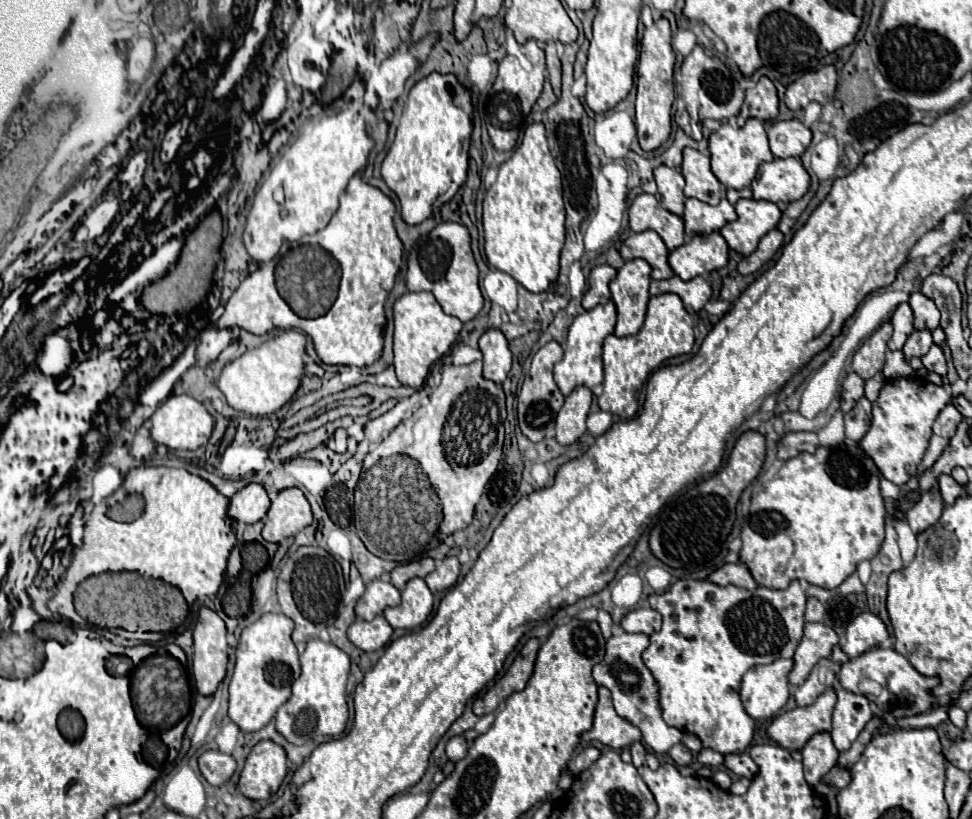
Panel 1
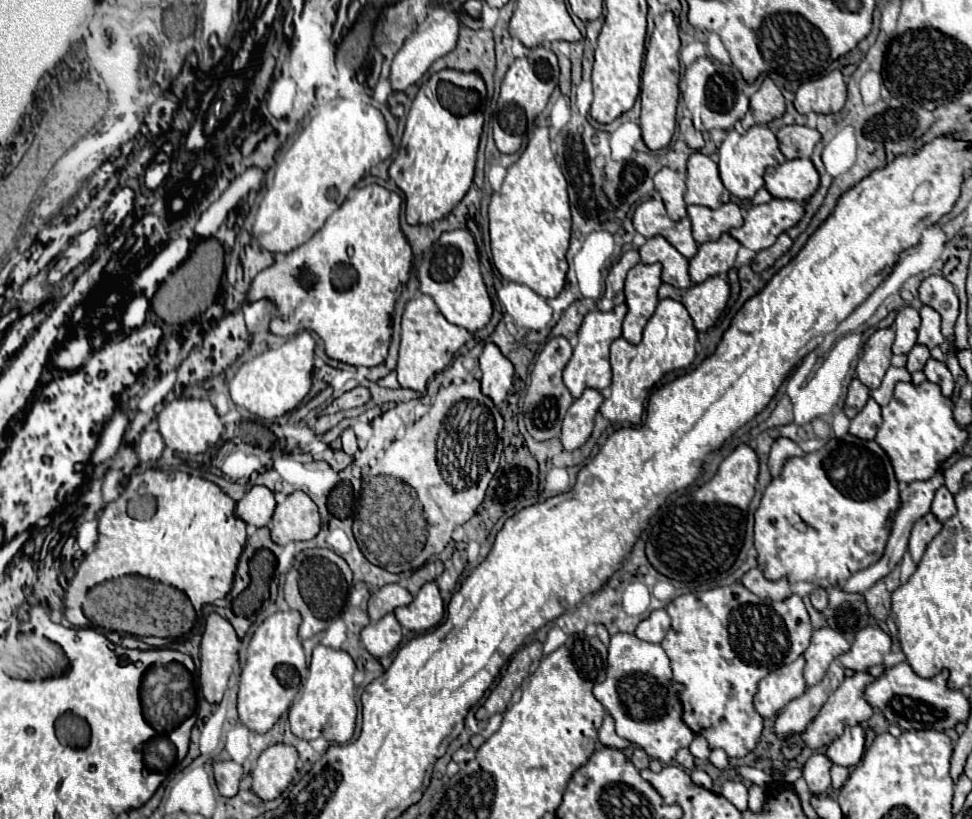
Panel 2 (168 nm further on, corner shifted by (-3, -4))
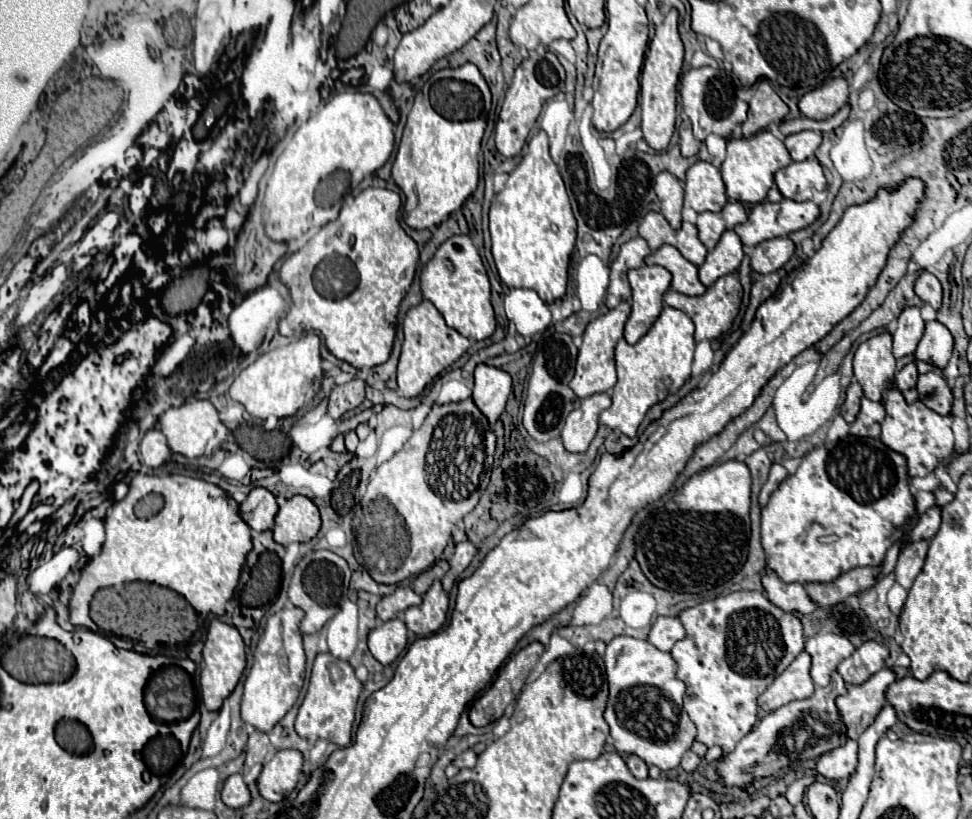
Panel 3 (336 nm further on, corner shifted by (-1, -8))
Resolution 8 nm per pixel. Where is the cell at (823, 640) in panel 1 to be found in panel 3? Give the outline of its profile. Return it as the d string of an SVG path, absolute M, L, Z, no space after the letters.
M819 632L807 640L805 650L813 658L811 676L815 686L827 686L831 680L831 672L841 660L853 654L855 646L845 636L833 632Z

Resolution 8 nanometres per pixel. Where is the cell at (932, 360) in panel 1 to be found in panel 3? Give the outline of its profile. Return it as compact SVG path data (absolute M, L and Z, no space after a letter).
M937 372L921 374L919 382L917 382L917 392L919 392L919 400L933 412L937 412L941 416L947 416L951 412L953 394L941 374L937 374Z

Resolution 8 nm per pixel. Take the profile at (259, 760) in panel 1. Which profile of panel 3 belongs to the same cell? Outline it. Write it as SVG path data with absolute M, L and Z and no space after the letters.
M279 750L263 768L257 786L265 800L281 802L297 786L303 768L299 750Z

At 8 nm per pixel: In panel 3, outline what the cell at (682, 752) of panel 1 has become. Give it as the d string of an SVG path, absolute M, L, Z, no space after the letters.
M687 750L685 754L683 754L683 760L681 760L681 768L685 770L685 772L695 772L697 768L699 768L699 762L701 762L701 758L693 752L693 750Z

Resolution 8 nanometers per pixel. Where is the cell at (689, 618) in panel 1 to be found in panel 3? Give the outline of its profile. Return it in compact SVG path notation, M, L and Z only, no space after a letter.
M733 592L719 596L685 610L679 620L687 630L687 638L673 646L671 656L677 662L677 678L687 686L683 708L697 726L697 740L705 746L721 746L723 752L729 754L735 750L737 742L757 724L759 694L803 650L803 626L791 612L783 612L771 604L763 592Z

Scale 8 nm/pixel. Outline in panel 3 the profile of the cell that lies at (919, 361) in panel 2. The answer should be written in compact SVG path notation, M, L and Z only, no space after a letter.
M911 362L911 364L907 364L903 370L899 370L897 374L895 374L895 388L899 390L899 392L907 392L907 390L911 390L911 388L915 388L915 384L917 384L917 366Z

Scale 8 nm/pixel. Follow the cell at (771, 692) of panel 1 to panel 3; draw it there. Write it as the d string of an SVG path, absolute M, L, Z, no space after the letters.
M803 650L791 666L779 674L773 684L759 696L759 706L767 712L773 712L793 700L811 698L813 694L813 680L811 680L811 656Z

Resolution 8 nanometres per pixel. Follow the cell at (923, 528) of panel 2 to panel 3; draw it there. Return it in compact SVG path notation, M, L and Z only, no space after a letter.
M919 540L919 542L913 542L907 548L903 548L903 552L899 554L899 560L897 560L897 566L895 566L895 580L905 590L911 588L917 574L921 572L925 556L927 556L927 548L929 548L929 542Z

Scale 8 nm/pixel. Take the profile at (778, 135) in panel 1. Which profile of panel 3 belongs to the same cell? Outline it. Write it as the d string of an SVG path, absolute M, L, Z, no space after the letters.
M803 130L785 138L785 146L793 160L813 158L815 150L821 146L821 134L813 130Z

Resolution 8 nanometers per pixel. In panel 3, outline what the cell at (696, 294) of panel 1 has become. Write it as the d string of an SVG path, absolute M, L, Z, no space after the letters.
M729 274L729 276L719 278L713 286L709 286L703 296L685 296L669 288L663 300L667 306L685 312L693 320L695 342L701 342L701 340L717 340L721 334L725 334L733 326L733 320L741 308L741 298L743 298L743 286L735 274Z

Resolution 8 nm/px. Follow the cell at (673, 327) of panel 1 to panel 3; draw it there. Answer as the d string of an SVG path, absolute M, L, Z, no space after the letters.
M671 306L663 308L651 330L637 344L627 344L627 340L621 338L615 348L619 380L615 384L611 408L599 414L601 424L611 430L621 430L629 438L635 438L639 424L643 422L649 408L675 394L691 376L693 350L693 322L685 312Z

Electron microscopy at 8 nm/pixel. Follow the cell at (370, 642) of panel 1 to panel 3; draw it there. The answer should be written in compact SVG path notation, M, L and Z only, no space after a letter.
M401 618L383 622L369 632L369 650L381 664L391 664L407 646L407 626Z

